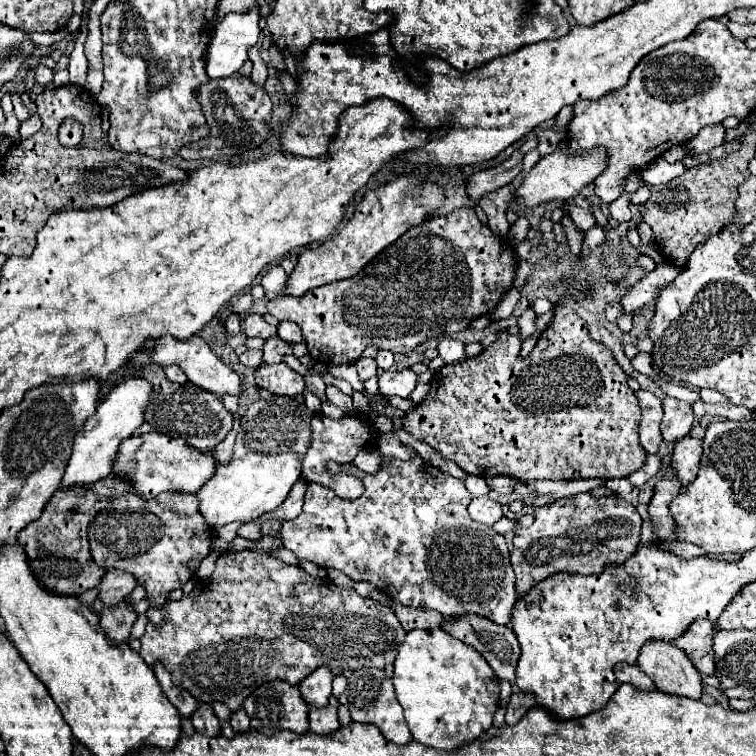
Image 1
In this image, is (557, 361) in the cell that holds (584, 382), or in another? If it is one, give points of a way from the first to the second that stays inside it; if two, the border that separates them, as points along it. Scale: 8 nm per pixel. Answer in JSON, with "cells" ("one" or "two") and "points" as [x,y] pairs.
{"cells":"one","points":[[572,368]]}

